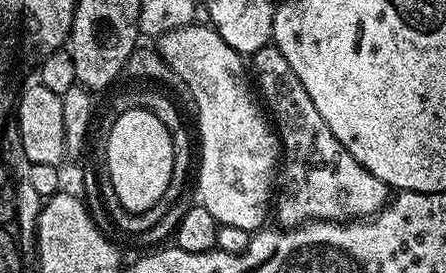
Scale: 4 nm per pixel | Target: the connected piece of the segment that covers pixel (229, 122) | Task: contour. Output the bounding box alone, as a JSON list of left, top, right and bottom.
[156,25,280,232]

